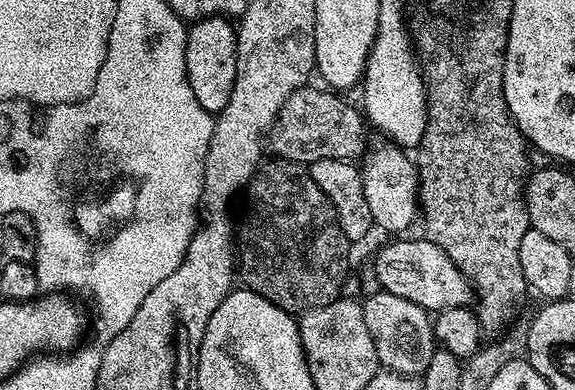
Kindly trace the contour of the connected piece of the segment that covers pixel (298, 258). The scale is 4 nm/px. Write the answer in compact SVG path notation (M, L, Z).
M269 157L257 168L255 176L257 177L257 183L253 183L253 192L248 195L249 207L247 208L247 213L240 216L239 230L235 235L235 263L239 268L240 282L242 279L242 281L245 282L242 284L244 284L248 290L259 293L263 297L267 297L267 301L279 305L279 309L283 309L290 313L304 313L342 298L343 291L341 291L341 286L344 285L345 278L349 275L349 247L351 247L351 241L343 233L343 229L337 220L335 209L327 197L327 193L323 193L323 189L319 189L319 185L315 185L315 181L311 177L308 166L303 163L292 163L286 159Z

